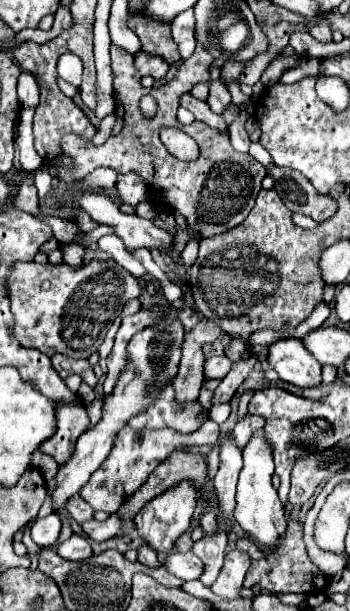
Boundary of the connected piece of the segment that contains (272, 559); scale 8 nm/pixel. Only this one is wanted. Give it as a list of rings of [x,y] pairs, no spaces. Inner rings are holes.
[[[290,520],[288,522],[288,530],[286,530],[286,536],[280,540],[280,548],[274,548],[274,550],[258,550],[258,546],[250,540],[250,538],[240,538],[236,542],[236,548],[244,550],[250,554],[252,558],[252,566],[250,566],[250,572],[246,574],[246,580],[244,580],[244,586],[260,586],[262,590],[278,593],[296,593],[308,592],[308,594],[318,594],[318,592],[324,592],[326,588],[326,576],[310,562],[308,554],[306,554],[306,546],[302,542],[302,526],[298,520]],[[278,575],[280,575],[279,591],[278,591]]]

